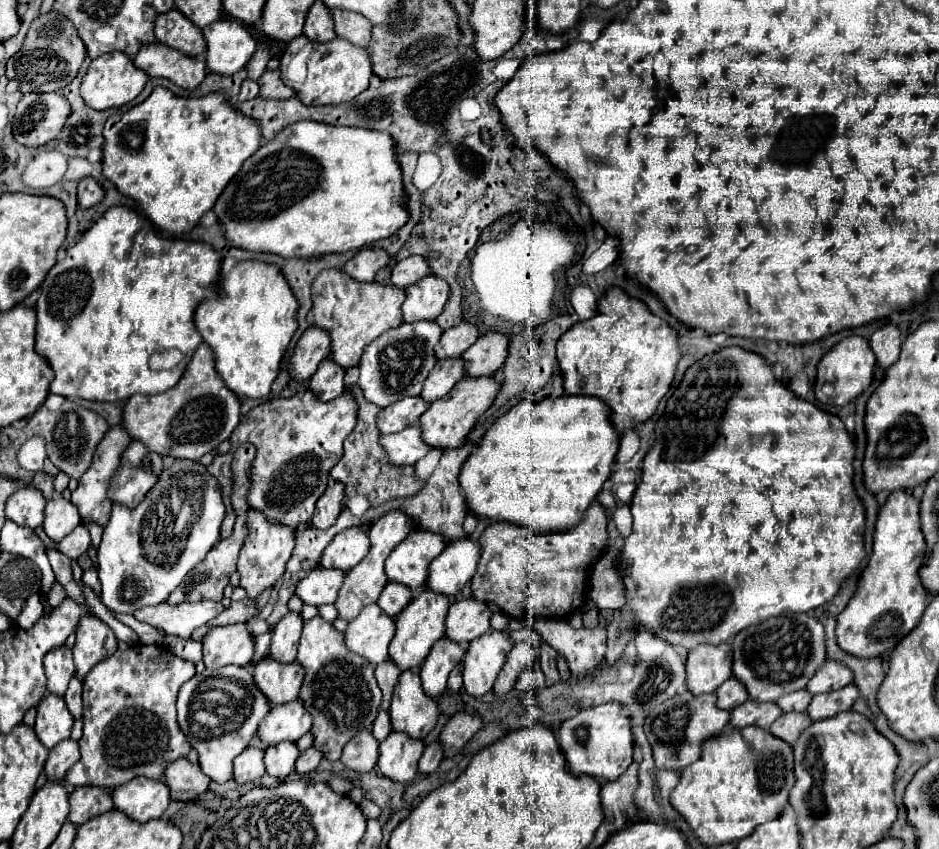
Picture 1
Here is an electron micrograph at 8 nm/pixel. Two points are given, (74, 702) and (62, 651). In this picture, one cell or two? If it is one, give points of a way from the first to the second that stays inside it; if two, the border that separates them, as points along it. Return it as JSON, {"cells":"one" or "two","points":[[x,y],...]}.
{"cells":"two","points":[[63,697],[65,695],[65,692],[67,691],[71,678],[74,675],[76,675]]}

